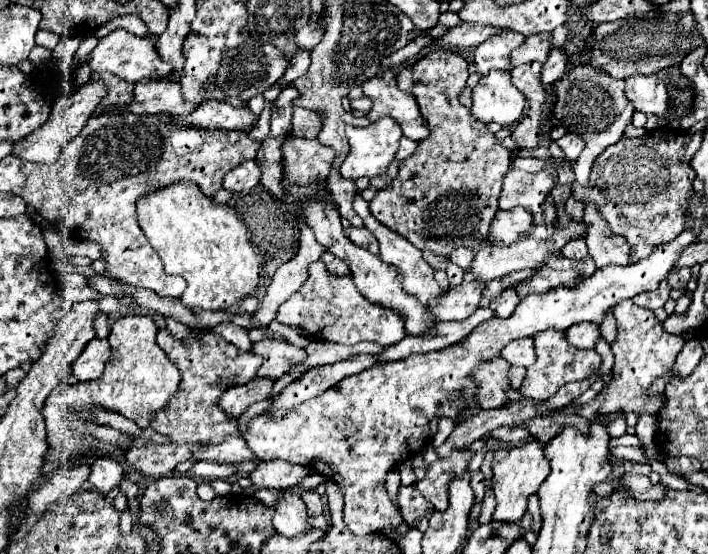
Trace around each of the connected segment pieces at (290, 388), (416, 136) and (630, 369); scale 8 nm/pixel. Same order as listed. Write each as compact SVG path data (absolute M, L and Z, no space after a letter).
M353 355L353 357L333 363L333 365L321 365L321 367L309 369L307 373L303 373L301 379L287 385L281 391L281 395L277 395L273 399L275 403L267 411L267 415L283 417L289 409L297 407L299 403L303 403L311 397L319 397L323 391L327 391L329 387L333 387L341 379L345 379L349 375L357 375L363 369L369 369L373 365L377 365L375 355Z
M383 71L367 81L363 81L363 95L373 101L373 107L367 113L369 121L377 121L379 117L393 117L405 137L413 141L421 141L429 135L429 129L419 115L417 101L407 91L401 91L395 85L393 71Z
M631 299L619 303L613 309L613 315L619 323L619 337L611 345L611 349L615 353L611 383L607 383L607 391L601 391L593 401L581 405L577 409L577 415L591 419L591 415L595 415L595 411L613 413L613 411L619 411L619 409L621 411L633 411L637 415L643 415L643 413L657 415L657 411L661 409L661 401L645 397L647 389L651 387L651 383L657 377L665 375L673 367L675 357L683 347L683 339L677 337L677 335L665 333L661 323L655 319L653 311L637 307Z

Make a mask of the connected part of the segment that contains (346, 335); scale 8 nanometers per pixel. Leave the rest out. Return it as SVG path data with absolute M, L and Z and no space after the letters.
M321 259L311 263L309 277L303 283L303 287L279 307L277 321L289 327L299 327L313 339L341 343L341 345L373 341L383 347L389 347L399 343L407 335L403 331L403 315L395 315L395 311L387 311L387 307L379 307L379 303L367 301L357 291L351 275L345 277L331 275Z

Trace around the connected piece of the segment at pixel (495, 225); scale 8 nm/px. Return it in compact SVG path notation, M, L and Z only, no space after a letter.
M513 207L509 211L499 209L499 215L495 215L491 221L489 241L493 245L507 247L515 243L519 239L519 233L527 231L531 225L533 225L533 219L523 207Z

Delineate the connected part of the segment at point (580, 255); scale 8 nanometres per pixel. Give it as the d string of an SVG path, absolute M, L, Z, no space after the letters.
M573 239L573 241L569 241L559 253L561 253L563 257L569 257L569 259L585 259L585 257L587 257L585 239Z

